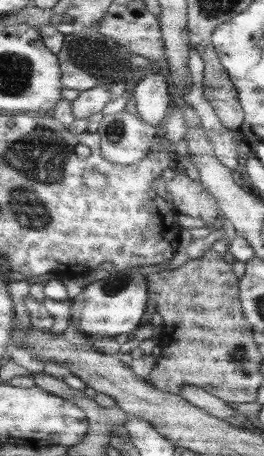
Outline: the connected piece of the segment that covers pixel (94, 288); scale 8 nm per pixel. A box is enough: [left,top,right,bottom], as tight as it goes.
[69,268,150,342]

